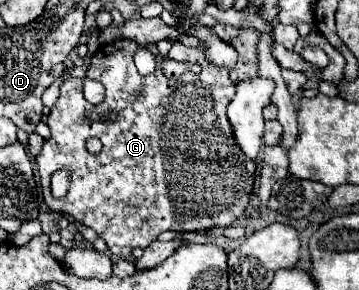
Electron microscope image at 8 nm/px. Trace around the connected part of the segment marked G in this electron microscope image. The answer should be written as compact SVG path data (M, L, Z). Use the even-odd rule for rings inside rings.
M115 40L115 42L109 42L109 44L99 46L99 50L91 56L91 64L89 64L89 68L87 68L87 78L89 78L89 80L97 80L97 82L101 82L101 84L105 86L105 90L107 90L107 92L105 92L105 100L103 100L101 104L93 106L93 104L89 104L89 102L83 98L83 80L81 80L81 78L69 78L69 80L65 80L65 82L61 84L59 100L51 106L51 114L49 114L49 118L47 118L47 126L49 126L51 134L49 134L49 138L45 138L45 144L43 144L41 152L39 152L39 156L35 158L35 160L37 160L37 166L39 166L41 184L43 184L43 196L45 196L47 206L49 206L51 210L55 210L55 212L67 212L67 214L71 214L77 222L81 222L81 224L93 228L93 230L99 234L99 238L105 240L109 252L115 254L115 256L119 256L119 258L123 258L129 250L133 250L133 248L137 248L137 246L139 246L139 248L147 248L147 246L149 246L153 240L157 240L157 236L159 236L161 232L165 232L165 230L173 230L173 232L185 234L185 232L207 230L207 228L213 228L213 226L221 226L221 228L231 226L233 220L237 220L237 218L243 214L245 206L249 204L249 196L251 196L251 192L253 192L253 180L255 180L255 162L251 162L249 158L245 158L243 152L241 152L241 148L235 146L235 138L233 138L233 134L231 134L231 124L229 124L229 120L227 120L227 116L225 116L225 110L227 110L231 98L235 96L235 86L233 86L233 82L229 80L229 72L227 72L225 68L217 68L217 66L209 64L207 58L205 58L205 54L203 54L203 50L199 50L199 48L189 48L189 46L181 44L181 42L175 42L175 44L171 46L171 50L169 50L169 58L181 60L181 62L197 64L201 70L199 70L199 72L187 72L187 74L183 74L179 80L167 80L167 78L163 76L163 72L161 72L161 60L163 60L163 58L161 58L161 54L157 52L157 46L155 46L155 44L149 44L147 48L155 54L157 68L155 68L153 74L149 74L149 76L143 78L143 76L137 72L135 64L133 64L133 54L135 54L135 50L137 50L137 44L135 44L135 42L131 42L131 40ZM111 110L115 110L115 112L119 114L117 120L113 120L113 122L111 122L111 120L99 120L99 122L89 120L89 114L91 114L91 112L97 112L99 116L105 116L105 114L111 112ZM91 136L95 136L95 138L99 138L99 140L103 142L103 150L101 150L99 154L89 154L87 148L85 148L85 142L87 142L87 138L91 138ZM53 170L71 170L71 184L69 184L69 190L67 190L65 198L53 198L53 194L51 194L51 180L49 180L49 178L51 178ZM177 204L181 204L183 210L177 212Z

